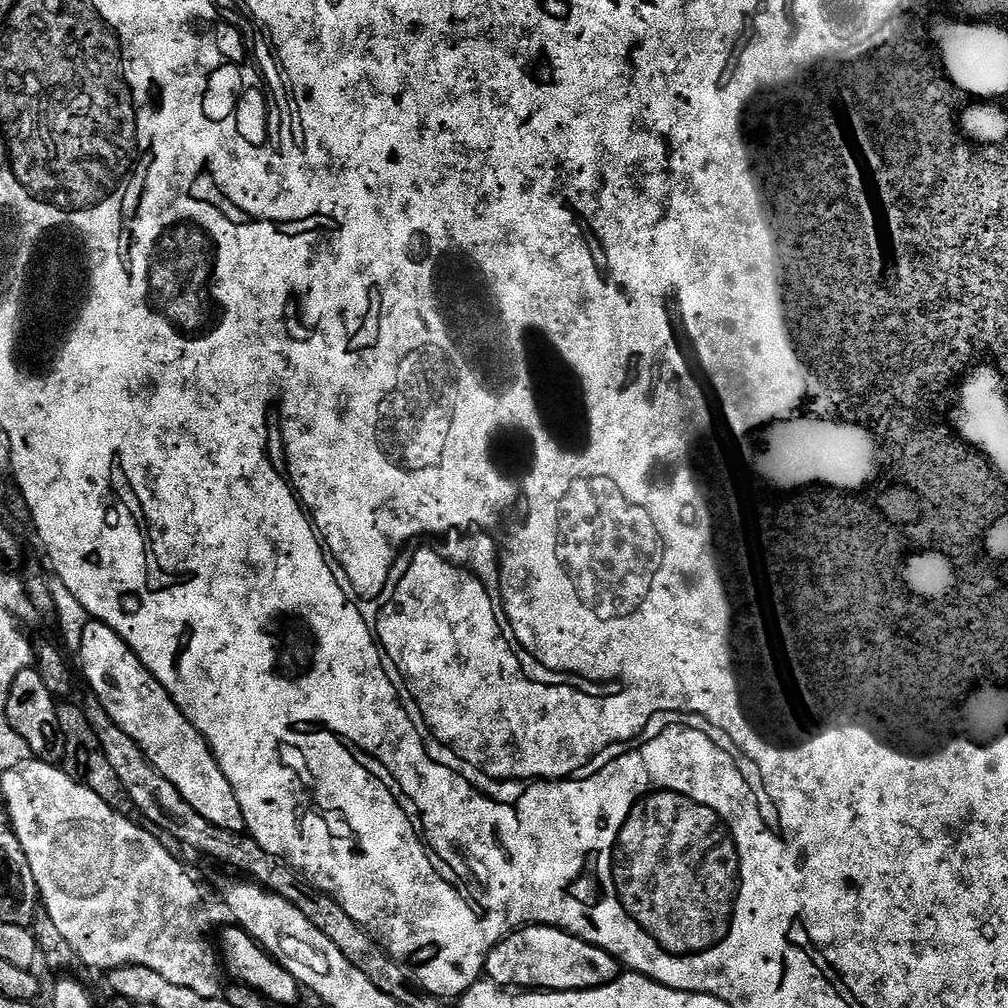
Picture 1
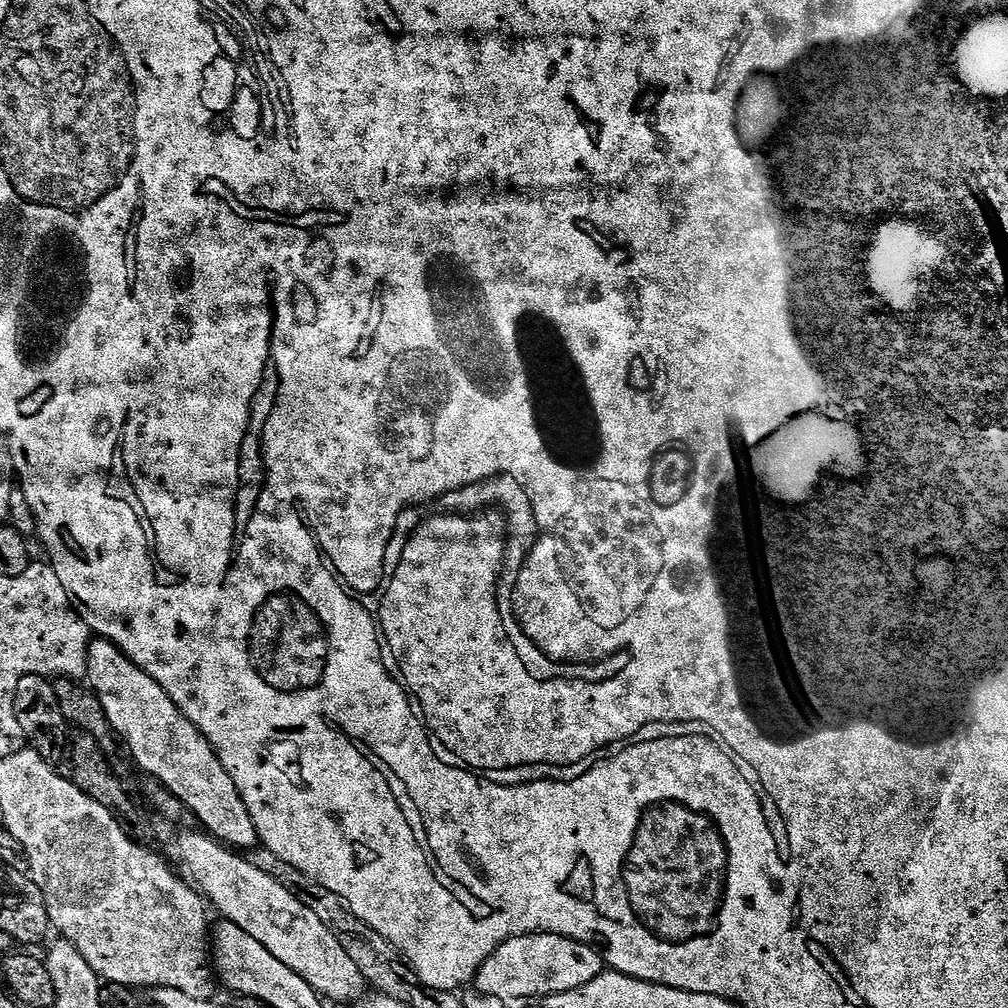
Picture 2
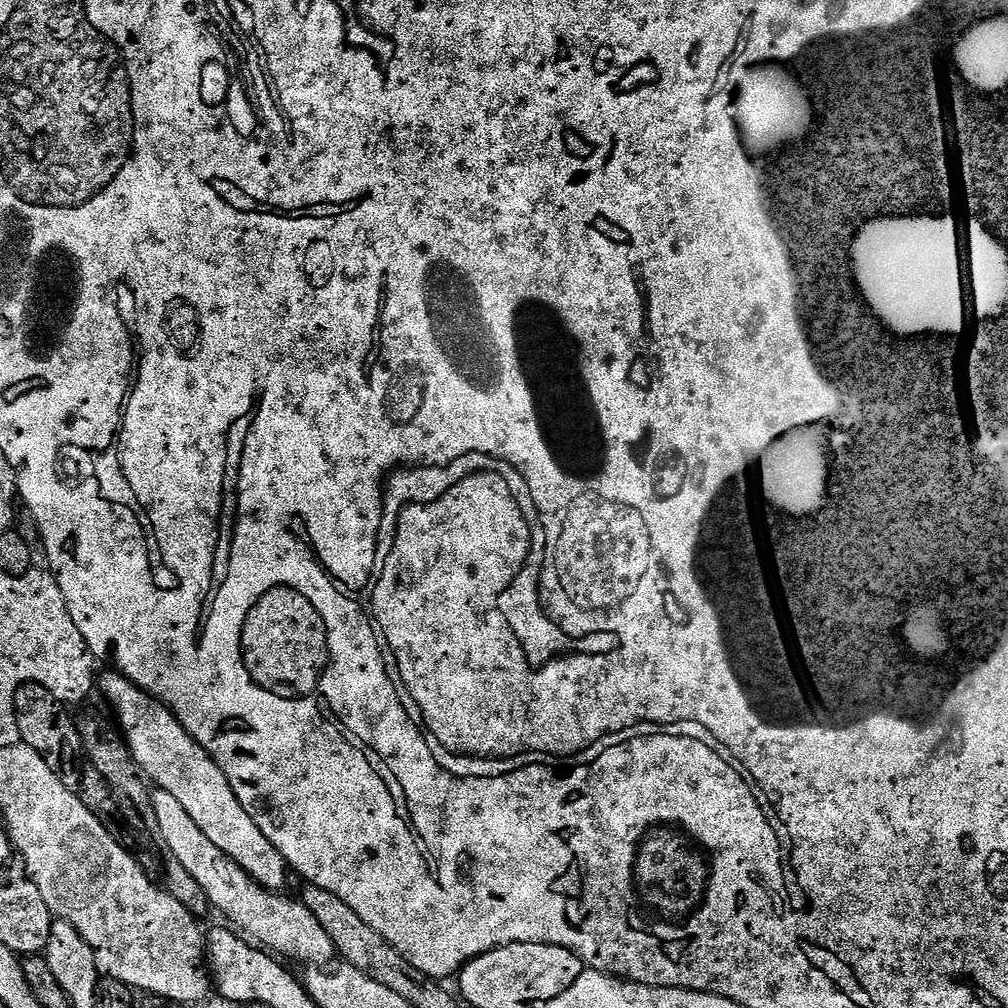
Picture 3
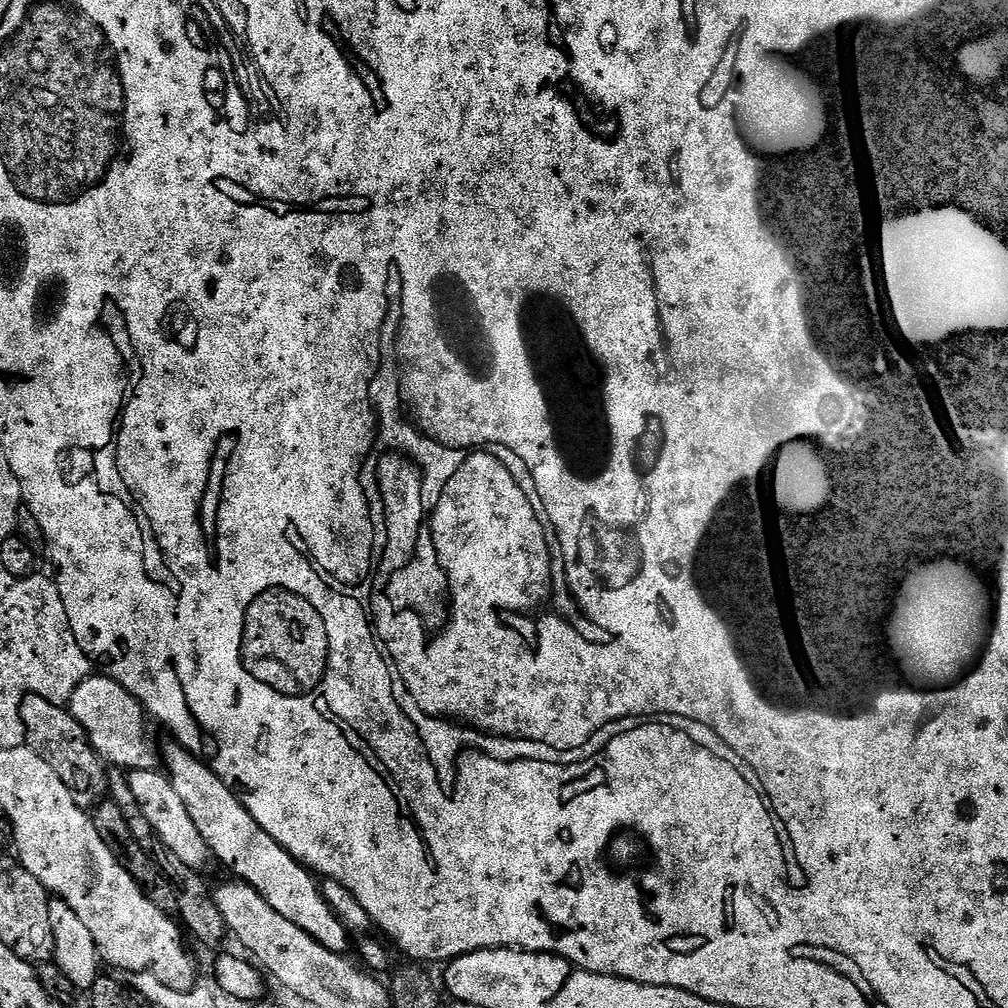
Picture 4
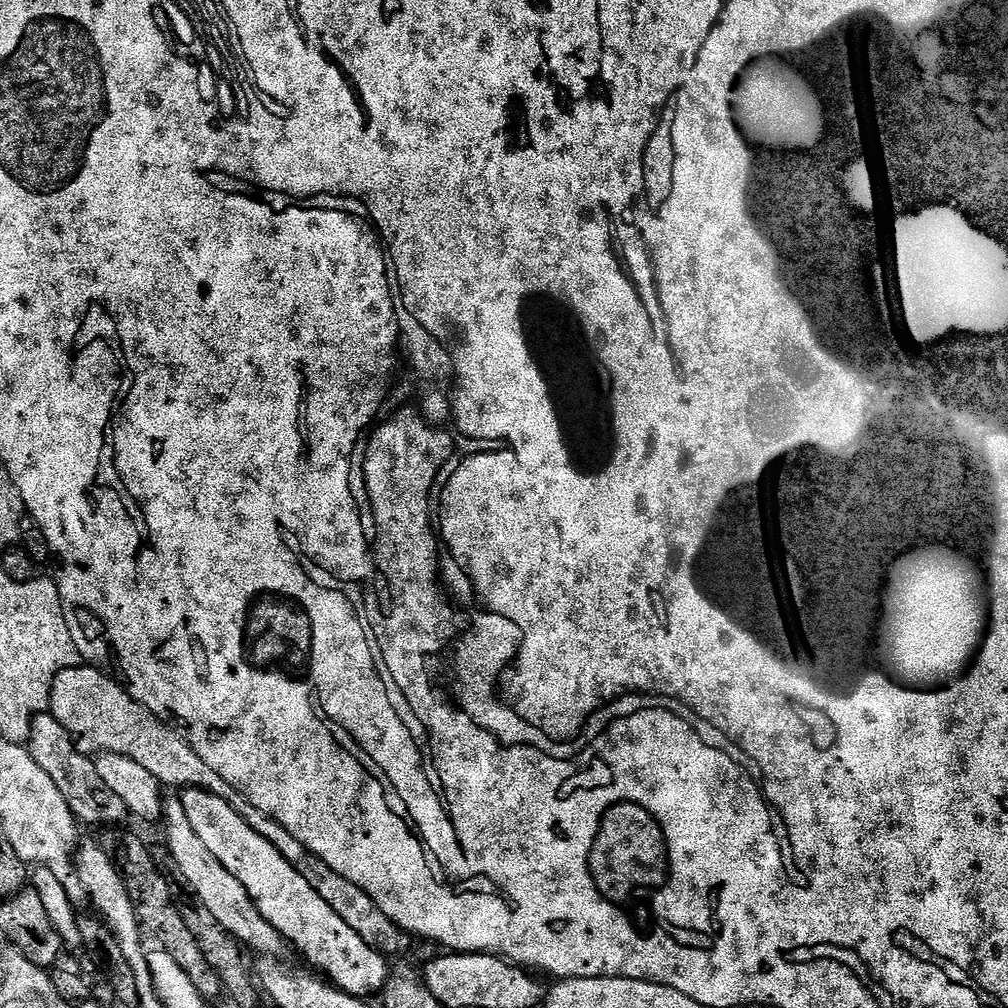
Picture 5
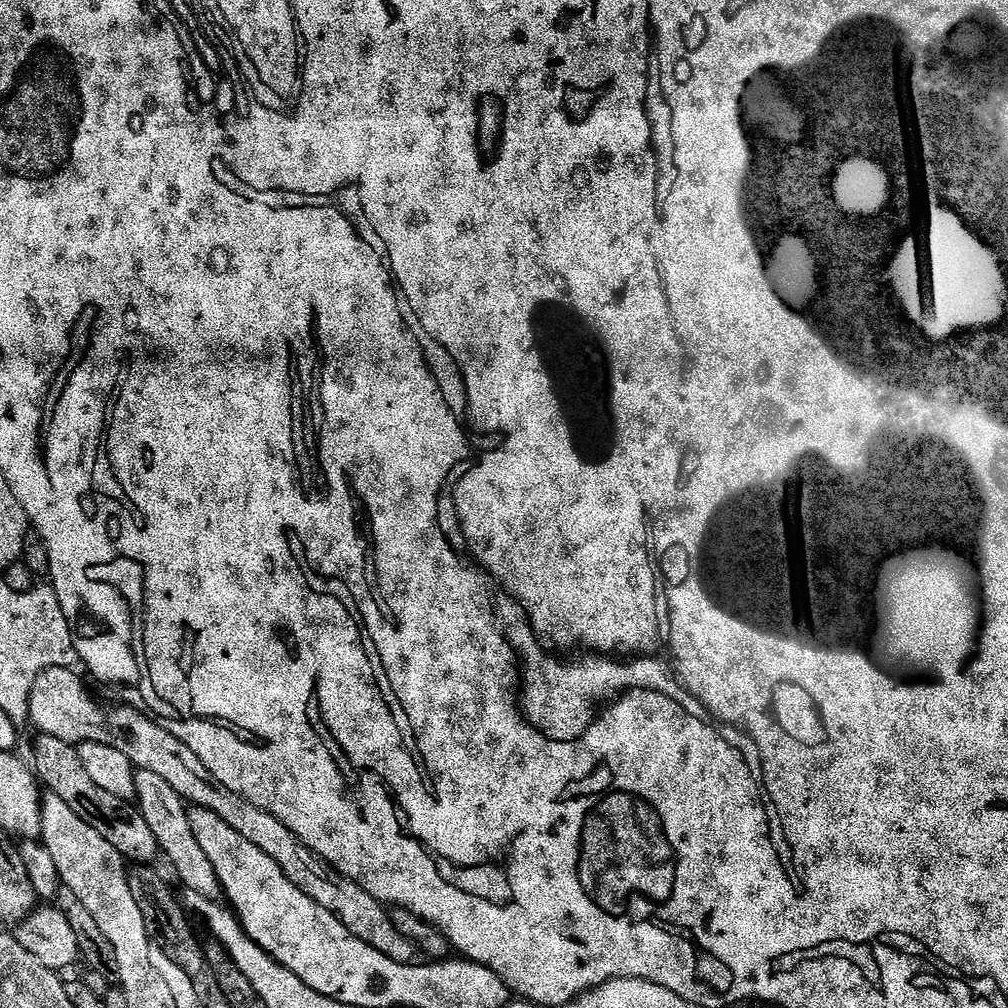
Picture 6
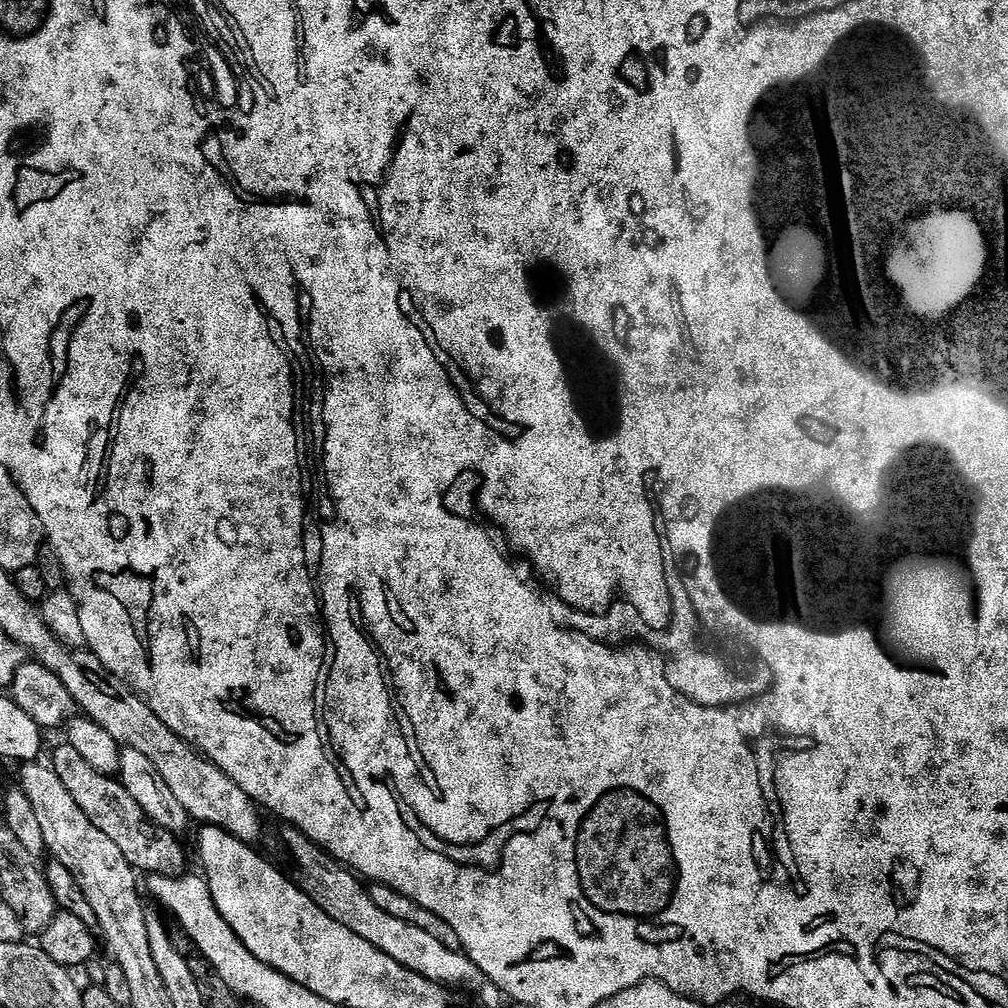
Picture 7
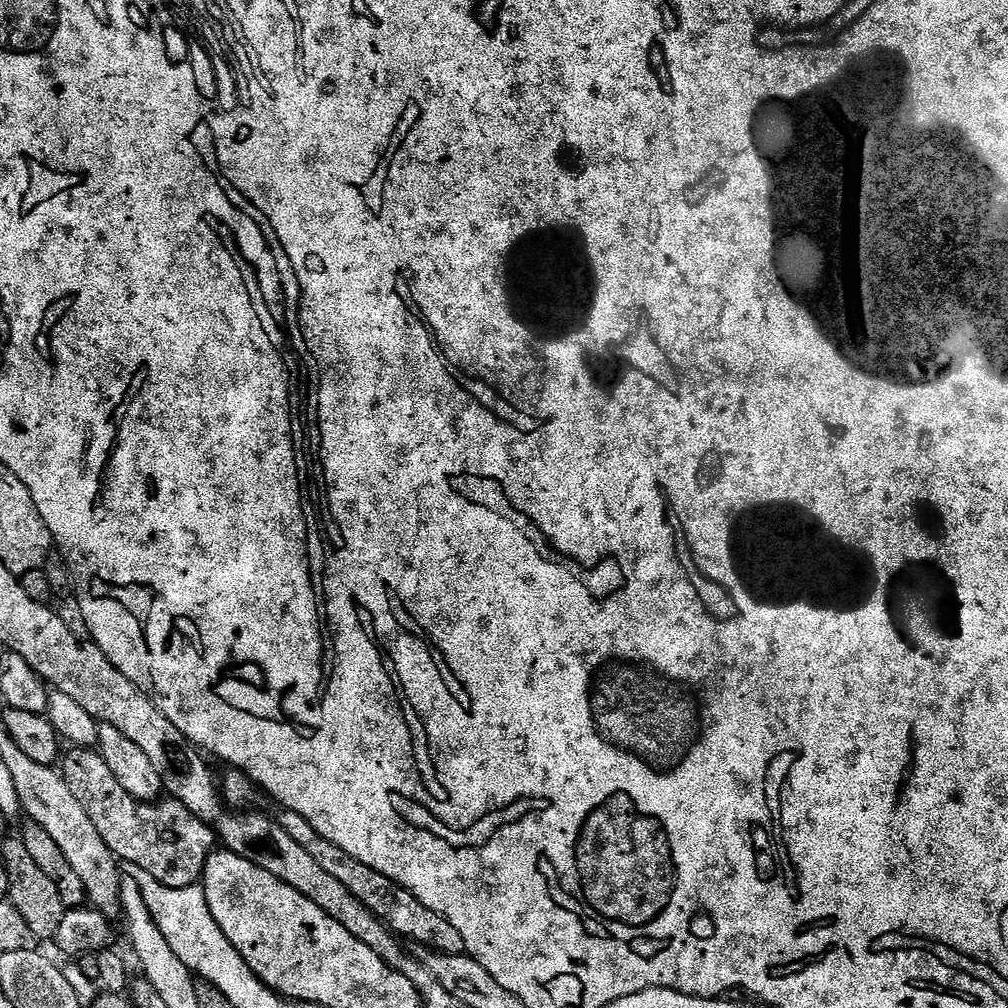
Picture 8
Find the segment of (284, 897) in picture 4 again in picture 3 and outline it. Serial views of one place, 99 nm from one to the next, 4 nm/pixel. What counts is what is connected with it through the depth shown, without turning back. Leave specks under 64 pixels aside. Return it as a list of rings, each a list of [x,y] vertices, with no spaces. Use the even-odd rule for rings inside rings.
[[[108,670],[105,676],[103,673],[99,677],[98,692],[116,711],[115,723],[122,729],[130,754],[145,777],[159,791],[174,794],[174,798],[182,802],[186,814],[198,822],[198,830],[202,830],[202,834],[206,834],[206,838],[210,838],[222,854],[242,866],[242,870],[246,870],[246,874],[254,877],[263,888],[271,892],[287,889],[284,887],[290,877],[288,863],[282,854],[278,854],[270,838],[258,830],[258,822],[242,810],[242,802],[238,802],[226,774],[222,774],[219,766],[212,761],[212,755],[181,726],[180,719],[171,708],[115,670]]]

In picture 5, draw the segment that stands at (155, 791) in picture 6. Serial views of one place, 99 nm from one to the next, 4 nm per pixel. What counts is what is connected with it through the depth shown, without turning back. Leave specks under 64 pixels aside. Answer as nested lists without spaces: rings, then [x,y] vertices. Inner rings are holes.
[[[169,799],[165,803],[162,824],[168,827],[167,855],[174,858],[178,870],[182,870],[184,875],[183,883],[192,887],[189,889],[202,902],[202,906],[206,906],[206,910],[210,910],[210,914],[214,914],[214,918],[218,918],[221,926],[226,926],[226,930],[230,930],[241,945],[249,949],[252,947],[260,956],[283,957],[286,941],[282,934],[278,934],[266,918],[262,918],[256,901],[246,894],[246,886],[242,886],[242,882],[238,882],[238,878],[234,878],[234,874],[230,874],[230,870],[226,870],[226,866],[222,866],[210,850],[206,850],[206,842],[194,834],[194,826],[190,826],[190,818],[186,818],[183,799]]]

